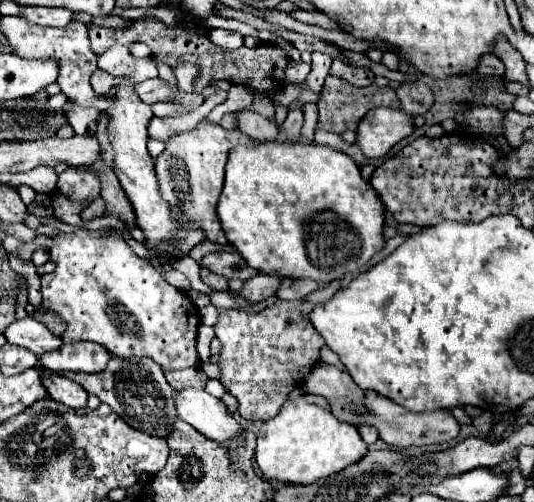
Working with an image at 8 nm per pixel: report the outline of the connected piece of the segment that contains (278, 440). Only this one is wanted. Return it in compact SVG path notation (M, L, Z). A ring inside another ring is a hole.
M301 395L293 401L285 401L279 415L263 423L257 435L255 459L267 479L307 485L339 473L347 465L359 461L359 457L363 457L367 451L369 447L361 439L355 425L339 421L331 409L327 409L327 405L317 405L309 395Z

